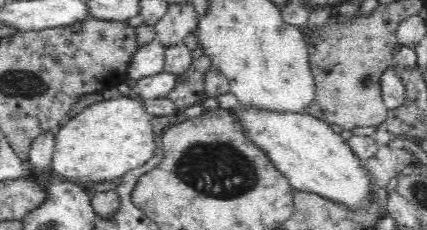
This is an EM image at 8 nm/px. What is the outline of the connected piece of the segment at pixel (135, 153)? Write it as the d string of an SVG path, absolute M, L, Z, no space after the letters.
M129 96L97 100L61 126L55 136L51 170L70 182L85 186L97 182L118 182L130 170L154 156L156 139L142 102Z

